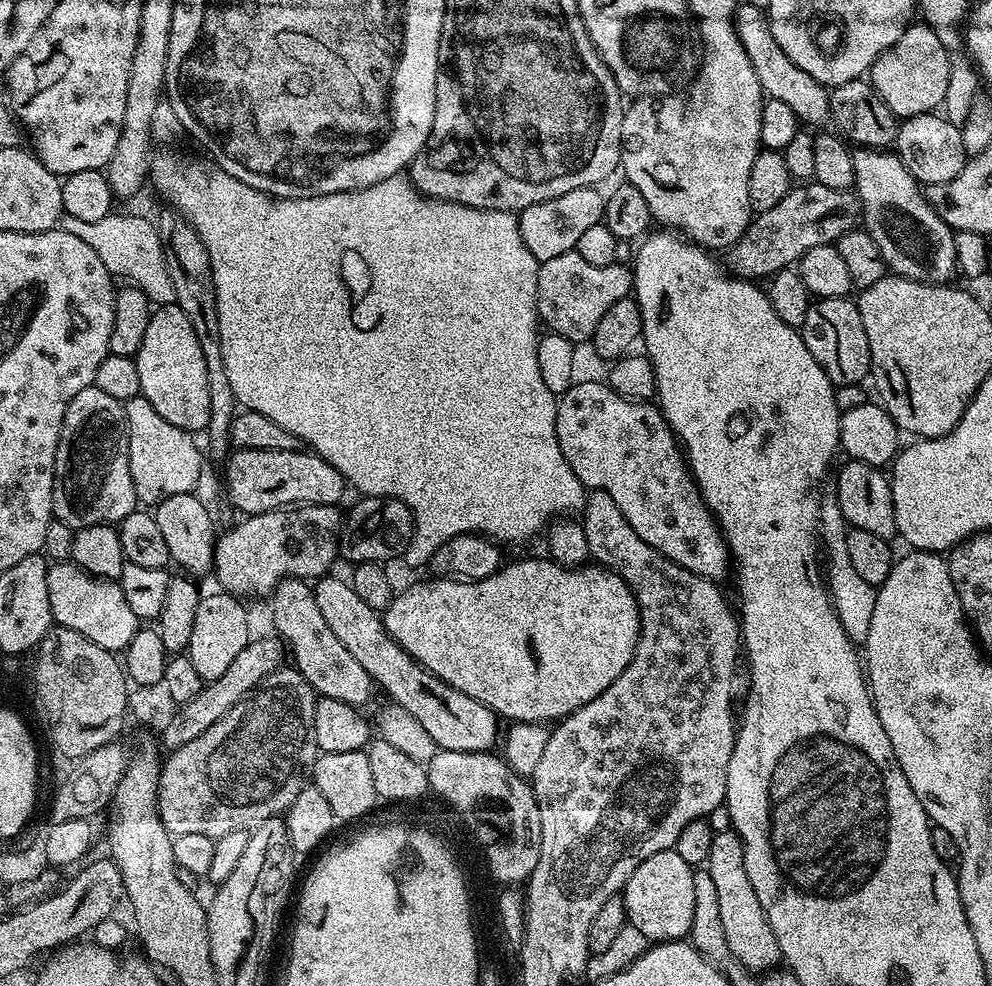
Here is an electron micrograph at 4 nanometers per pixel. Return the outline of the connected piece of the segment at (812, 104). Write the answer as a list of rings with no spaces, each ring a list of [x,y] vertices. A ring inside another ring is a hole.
[[[747,2],[741,3],[736,10],[735,22],[736,33],[742,42],[742,48],[750,58],[750,66],[754,66],[754,74],[758,74],[758,82],[762,86],[765,97],[790,106],[801,125],[812,126],[808,124],[824,123],[827,125],[832,114],[828,105],[829,89],[814,78],[810,78],[810,74],[806,74],[802,66],[794,66],[794,62],[786,58],[786,50],[778,46],[778,38],[774,38],[770,30],[767,11],[750,6]]]

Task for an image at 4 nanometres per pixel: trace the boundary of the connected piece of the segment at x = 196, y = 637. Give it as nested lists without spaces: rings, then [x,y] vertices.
[[[217,590],[201,595],[198,614],[194,618],[194,630],[190,633],[190,642],[186,655],[194,662],[194,670],[205,682],[222,678],[222,673],[234,663],[243,648],[248,644],[248,612],[244,609],[245,601],[225,590]]]

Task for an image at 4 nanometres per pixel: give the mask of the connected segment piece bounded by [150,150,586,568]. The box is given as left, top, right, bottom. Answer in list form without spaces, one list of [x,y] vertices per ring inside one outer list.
[[[172,150],[157,151],[150,160],[150,184],[153,184],[172,203],[169,205],[195,228],[210,254],[210,266],[214,274],[214,290],[218,302],[218,334],[222,334],[222,366],[226,366],[226,378],[230,382],[230,390],[234,390],[236,403],[241,409],[249,412],[266,414],[266,418],[270,418],[270,422],[278,422],[278,426],[282,426],[282,430],[290,430],[290,434],[294,434],[300,439],[301,445],[307,446],[315,455],[330,462],[330,466],[334,466],[334,470],[338,470],[338,474],[342,474],[351,487],[353,484],[360,491],[361,497],[389,496],[406,502],[406,506],[412,511],[416,525],[412,540],[402,557],[403,563],[408,563],[412,568],[420,568],[423,564],[425,567],[431,561],[434,550],[438,550],[438,546],[450,542],[455,536],[464,536],[468,532],[487,536],[488,539],[497,541],[504,546],[520,544],[523,540],[538,535],[539,532],[541,535],[549,521],[557,514],[576,514],[583,509],[586,495],[585,486],[578,478],[578,474],[574,474],[574,470],[570,470],[570,462],[566,462],[566,458],[562,458],[562,450],[558,446],[558,434],[556,433],[558,396],[546,386],[542,380],[541,371],[538,370],[536,291],[538,290],[538,270],[541,261],[536,260],[534,254],[530,254],[530,250],[526,250],[526,242],[522,242],[517,213],[482,210],[474,206],[462,206],[458,202],[450,202],[449,200],[433,200],[431,196],[423,196],[417,188],[412,187],[411,179],[404,174],[391,176],[382,182],[374,182],[374,186],[366,186],[349,192],[322,194],[314,198],[290,198],[287,194],[269,194],[267,191],[253,186],[247,179],[233,174],[227,167],[216,162],[209,162],[207,159],[204,160],[176,160]]]

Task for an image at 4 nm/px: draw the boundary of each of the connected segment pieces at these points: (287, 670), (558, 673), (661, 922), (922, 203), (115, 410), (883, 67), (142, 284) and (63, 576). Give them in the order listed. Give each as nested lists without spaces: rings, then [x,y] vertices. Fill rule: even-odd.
[[[281,666],[276,671],[271,672],[247,696],[242,697],[225,716],[218,718],[218,722],[214,722],[214,726],[210,726],[210,730],[206,730],[206,734],[198,734],[198,738],[194,738],[194,742],[186,742],[186,746],[182,746],[176,752],[171,753],[167,757],[169,760],[163,761],[160,770],[160,789],[156,791],[160,817],[166,826],[166,830],[173,836],[206,834],[206,838],[216,841],[218,838],[222,838],[222,834],[231,834],[233,830],[248,832],[270,818],[283,817],[287,813],[288,807],[294,802],[294,798],[298,798],[298,794],[302,794],[302,790],[309,787],[312,771],[316,765],[318,749],[314,738],[314,710],[316,709],[317,699],[317,694],[310,686],[310,682],[306,682],[306,678],[302,678],[302,674],[297,672],[295,667]]]
[[[550,558],[544,560],[516,560],[513,564],[505,563],[490,578],[481,580],[441,580],[427,578],[421,584],[412,584],[405,592],[397,591],[387,608],[383,609],[384,625],[395,644],[408,656],[412,656],[426,670],[430,670],[442,682],[454,686],[454,690],[462,690],[462,694],[470,694],[470,698],[478,698],[497,717],[508,722],[521,724],[543,724],[545,722],[559,722],[565,716],[578,711],[586,702],[598,698],[606,686],[610,686],[630,666],[634,658],[634,650],[640,641],[640,611],[638,602],[626,586],[626,582],[609,568],[599,566],[581,566],[578,568],[564,568]]]
[[[675,850],[646,858],[646,862],[642,862],[642,866],[638,866],[638,870],[634,870],[624,883],[622,895],[628,924],[640,930],[648,942],[684,940],[691,933],[694,922],[694,868]]]
[[[857,147],[853,151],[856,182],[854,191],[860,200],[862,209],[862,227],[865,232],[878,242],[878,250],[882,250],[882,258],[887,262],[889,269],[897,276],[905,276],[923,284],[947,284],[955,281],[958,276],[956,267],[956,233],[930,206],[924,197],[924,189],[920,181],[915,180],[900,161],[899,156],[888,150],[873,150]]]
[[[95,386],[78,390],[68,403],[60,427],[52,515],[75,530],[99,524],[119,525],[137,508],[134,478],[130,478],[130,446],[124,405]]]
[[[913,22],[895,46],[888,48],[872,63],[872,89],[882,98],[882,102],[886,102],[886,106],[890,106],[897,118],[936,112],[943,105],[947,83],[950,82],[949,55],[930,26],[923,22]]]
[[[111,212],[97,222],[85,222],[65,213],[61,216],[58,226],[64,232],[81,238],[82,242],[98,254],[98,258],[101,258],[113,277],[130,279],[127,281],[142,289],[153,305],[175,303],[176,295],[169,268],[166,266],[164,243],[161,242],[160,231],[153,221],[151,223],[148,219],[134,214],[120,215],[118,212]]]
[[[49,563],[46,587],[50,590],[53,621],[61,628],[78,630],[78,634],[86,634],[90,642],[98,642],[98,646],[102,646],[108,652],[123,653],[130,638],[134,638],[134,634],[142,626],[134,610],[130,610],[126,594],[122,594],[117,581],[97,580],[96,577],[82,571],[77,564]]]

